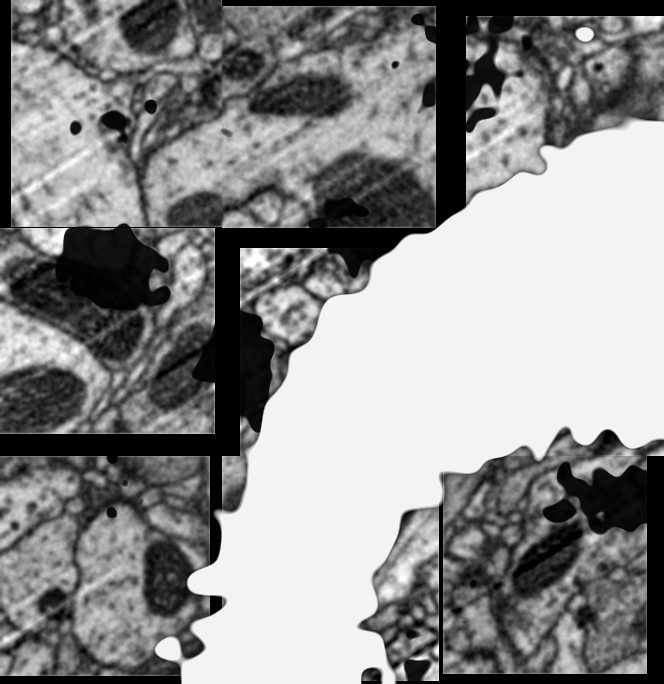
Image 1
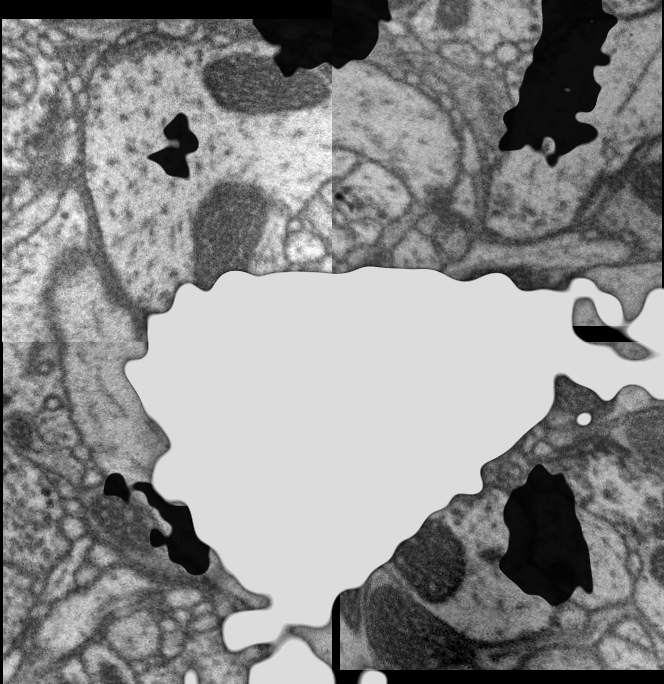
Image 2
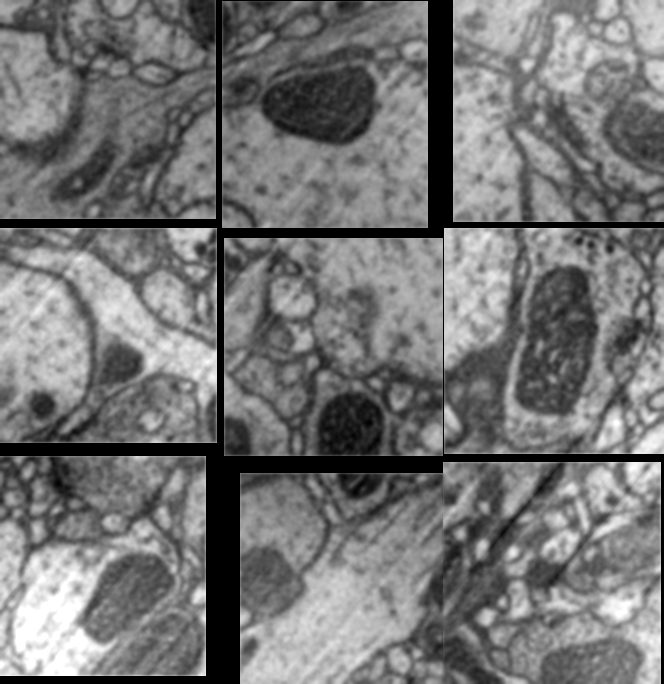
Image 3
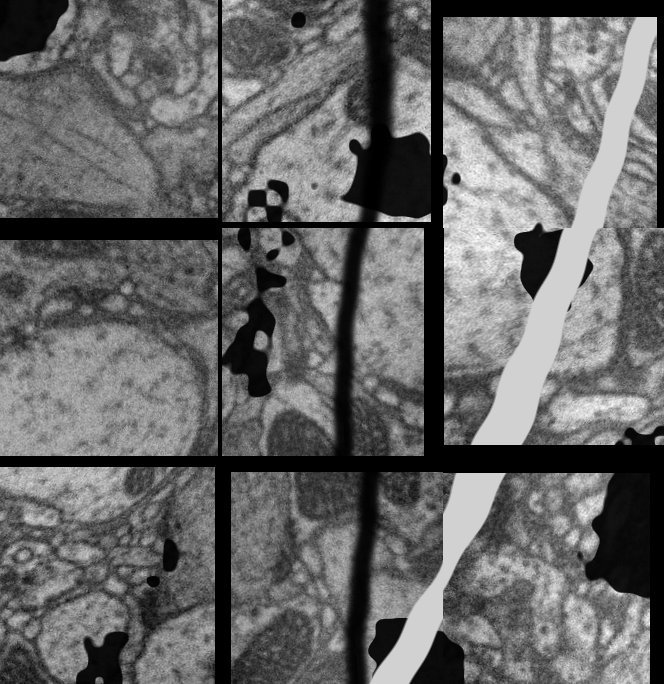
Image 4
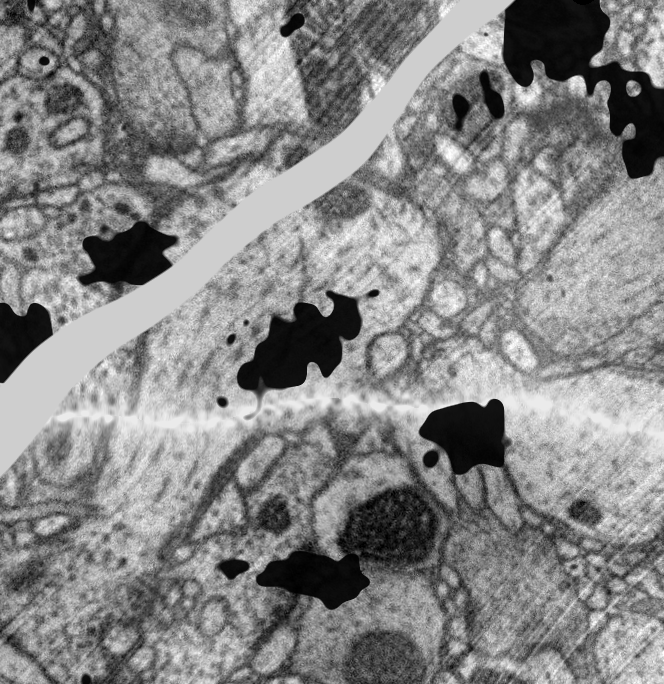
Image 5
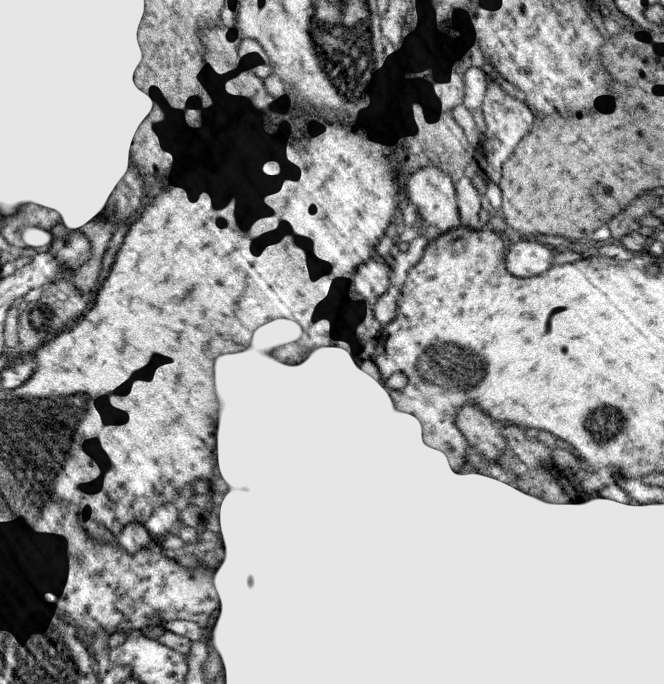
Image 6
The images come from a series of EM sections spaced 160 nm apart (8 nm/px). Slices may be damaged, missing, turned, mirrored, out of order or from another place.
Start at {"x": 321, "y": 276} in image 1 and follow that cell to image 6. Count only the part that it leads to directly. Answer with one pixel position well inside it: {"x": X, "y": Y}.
{"x": 372, "y": 281}

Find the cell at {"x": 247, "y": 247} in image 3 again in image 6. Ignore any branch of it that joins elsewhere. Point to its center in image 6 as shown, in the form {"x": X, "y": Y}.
{"x": 436, "y": 197}

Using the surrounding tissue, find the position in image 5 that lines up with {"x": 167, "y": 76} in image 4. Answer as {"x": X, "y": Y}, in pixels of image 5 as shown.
{"x": 564, "y": 144}

